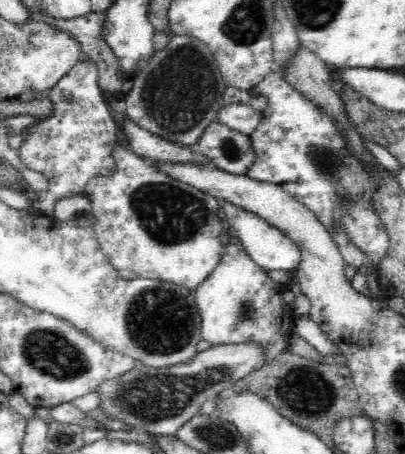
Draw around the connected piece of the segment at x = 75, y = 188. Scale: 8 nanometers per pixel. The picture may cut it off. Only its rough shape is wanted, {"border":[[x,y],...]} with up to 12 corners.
{"border":[[88,56],[48,91],[17,150],[40,214],[116,168],[120,129]]}

